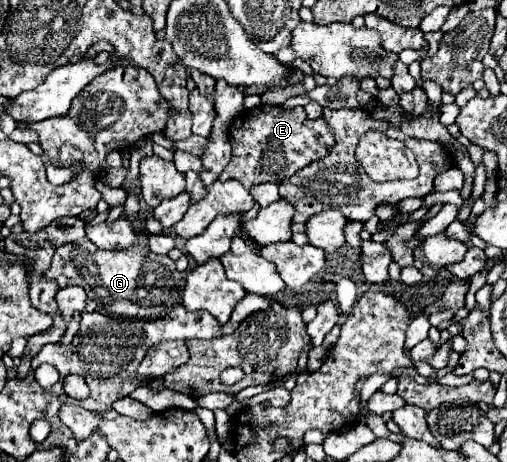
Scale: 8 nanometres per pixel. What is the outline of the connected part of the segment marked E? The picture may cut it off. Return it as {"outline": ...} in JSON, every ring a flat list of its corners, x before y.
{"outline":[[257,106,253,110,245,110,243,114,239,114,231,126,229,126,229,142,233,146,233,158,231,162,227,164,227,168,223,170,223,174,219,176,219,180,227,180,227,178,235,178,239,180,247,190,257,186,257,184,263,184,263,182,283,182,287,178,291,178,297,170,305,168,307,164,315,162,315,160,321,160,325,158,331,148,333,148,333,136,331,136,331,130,327,128,327,122,323,118,317,118,317,120,309,120,303,106,297,106,293,110,279,110,277,106]]}

